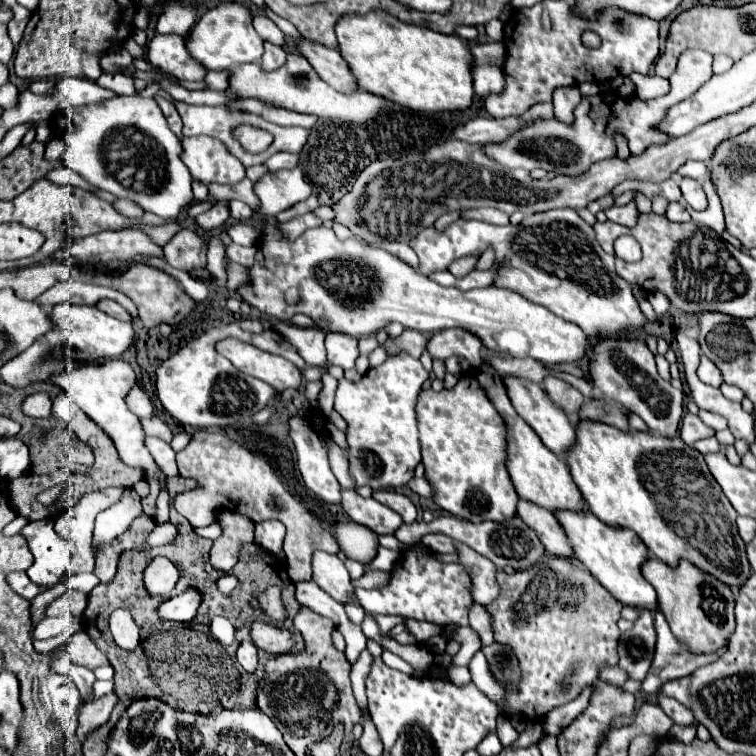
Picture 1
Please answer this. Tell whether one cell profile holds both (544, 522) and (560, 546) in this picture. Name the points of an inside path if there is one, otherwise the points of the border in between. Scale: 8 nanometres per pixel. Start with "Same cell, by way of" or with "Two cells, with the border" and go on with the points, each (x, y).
Same cell, by way of (549, 534)

